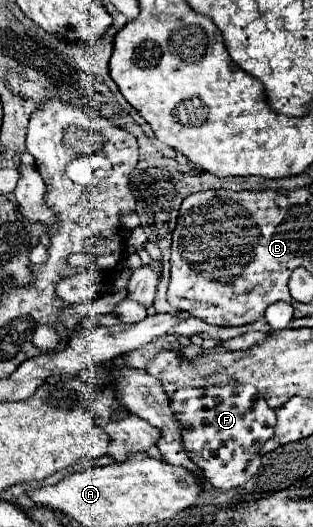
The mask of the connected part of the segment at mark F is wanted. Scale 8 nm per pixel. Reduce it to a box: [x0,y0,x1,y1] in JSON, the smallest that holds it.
[172,387,276,491]

